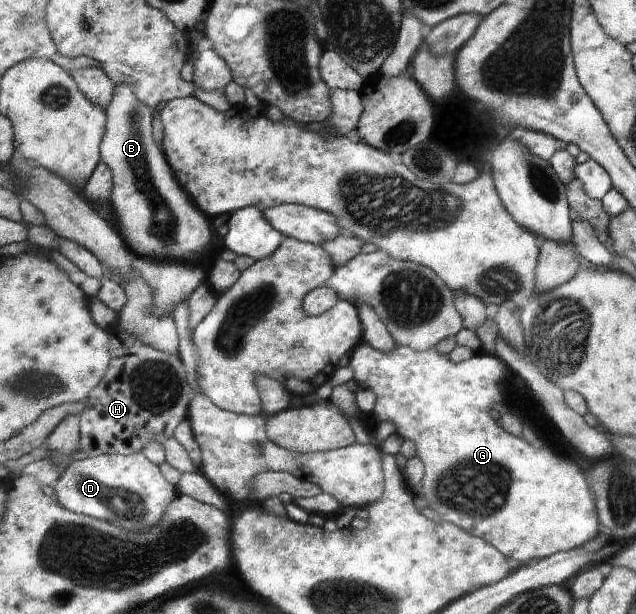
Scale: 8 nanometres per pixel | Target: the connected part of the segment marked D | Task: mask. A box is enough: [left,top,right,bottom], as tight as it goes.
[51,452,175,532]

